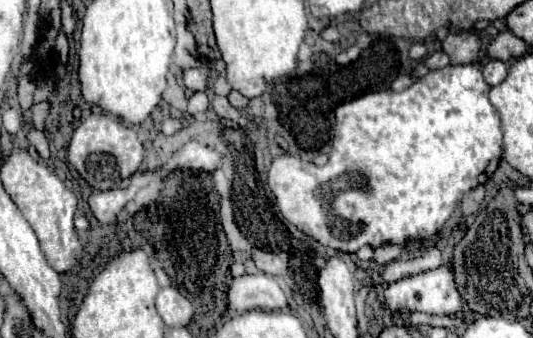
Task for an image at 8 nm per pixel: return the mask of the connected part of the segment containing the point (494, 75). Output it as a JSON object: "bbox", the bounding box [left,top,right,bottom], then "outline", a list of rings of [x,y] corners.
{"bbox":[483,59,507,87],"outline":[[[491,59],[491,61],[487,61],[487,63],[483,65],[483,77],[485,77],[485,81],[487,81],[491,87],[497,85],[497,83],[501,83],[501,81],[505,79],[505,75],[507,75],[507,65],[505,65],[503,61]]]}

